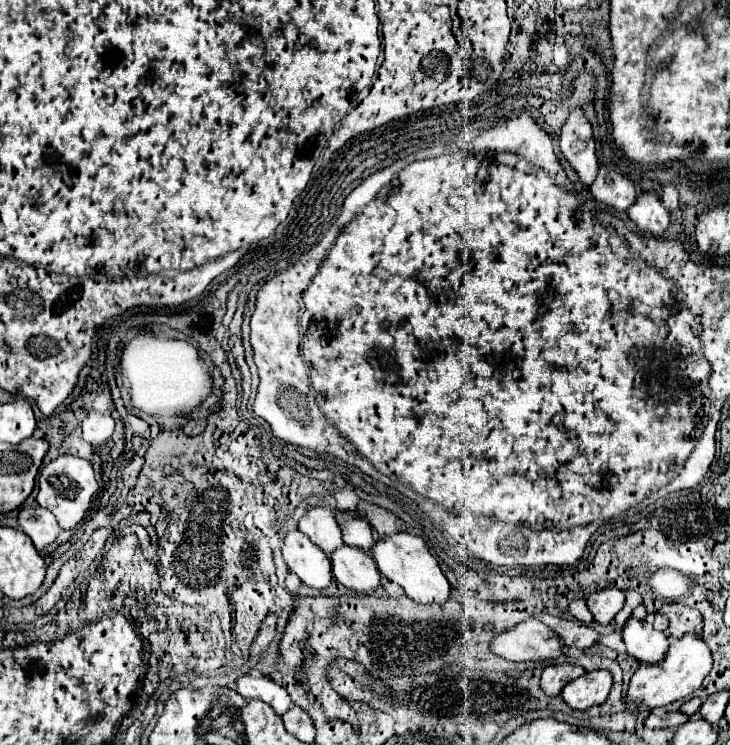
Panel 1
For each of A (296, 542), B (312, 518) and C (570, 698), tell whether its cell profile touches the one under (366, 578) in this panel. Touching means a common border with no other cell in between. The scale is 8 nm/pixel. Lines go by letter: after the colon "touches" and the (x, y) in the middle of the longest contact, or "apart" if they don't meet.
A: touches (331, 568)
B: touches (335, 549)
C: apart

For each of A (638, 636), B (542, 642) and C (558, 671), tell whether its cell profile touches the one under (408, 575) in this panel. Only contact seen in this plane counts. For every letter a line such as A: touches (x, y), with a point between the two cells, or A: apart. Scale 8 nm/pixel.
A: apart
B: apart
C: apart

